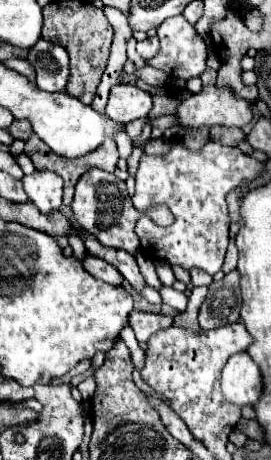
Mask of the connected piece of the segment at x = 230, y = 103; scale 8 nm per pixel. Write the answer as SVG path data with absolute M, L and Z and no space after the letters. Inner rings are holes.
M204 86L200 94L192 94L178 106L176 116L184 128L196 128L204 124L242 128L252 120L252 104L248 100L236 98L228 88Z

